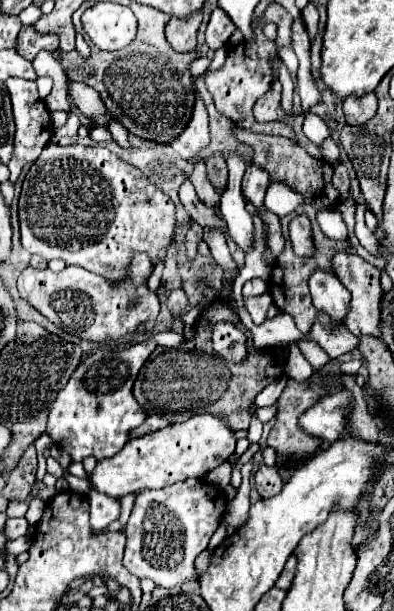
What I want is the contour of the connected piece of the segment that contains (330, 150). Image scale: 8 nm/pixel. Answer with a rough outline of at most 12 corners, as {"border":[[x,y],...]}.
{"border":[[332,139],[322,145],[326,161],[336,161],[340,157],[338,145]]}

